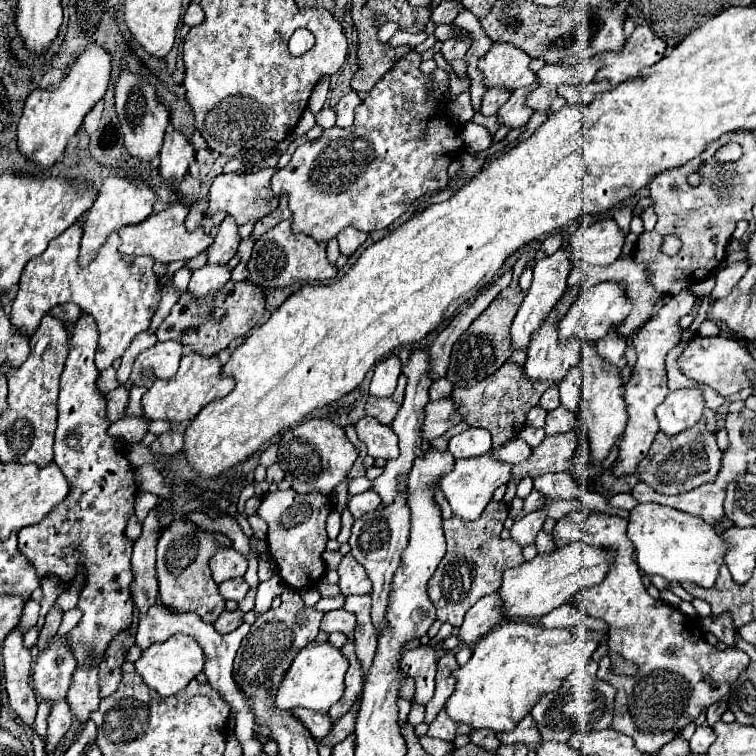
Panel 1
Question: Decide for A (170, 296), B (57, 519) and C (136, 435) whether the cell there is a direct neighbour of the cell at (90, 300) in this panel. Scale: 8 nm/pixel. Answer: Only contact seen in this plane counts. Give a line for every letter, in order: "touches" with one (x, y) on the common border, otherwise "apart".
A: touches (156, 310)
B: touches (98, 338)
C: apart

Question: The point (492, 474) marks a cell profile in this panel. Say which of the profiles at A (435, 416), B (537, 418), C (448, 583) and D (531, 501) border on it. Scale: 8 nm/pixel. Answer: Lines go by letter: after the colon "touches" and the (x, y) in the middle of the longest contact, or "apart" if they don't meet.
A: apart
B: apart
C: touches (476, 518)
D: apart

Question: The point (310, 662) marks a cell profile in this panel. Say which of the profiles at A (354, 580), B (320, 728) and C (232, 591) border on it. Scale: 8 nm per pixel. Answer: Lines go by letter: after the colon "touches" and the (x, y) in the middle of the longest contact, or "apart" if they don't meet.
A: apart
B: touches (309, 709)
C: apart

